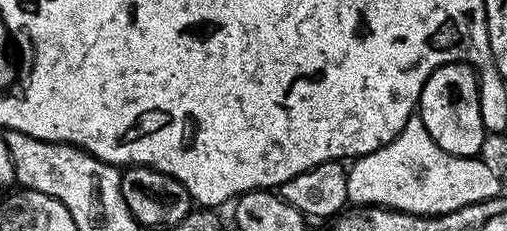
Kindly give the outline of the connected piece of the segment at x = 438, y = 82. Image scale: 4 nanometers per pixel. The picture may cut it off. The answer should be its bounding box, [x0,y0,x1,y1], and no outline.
[417,62,489,158]

